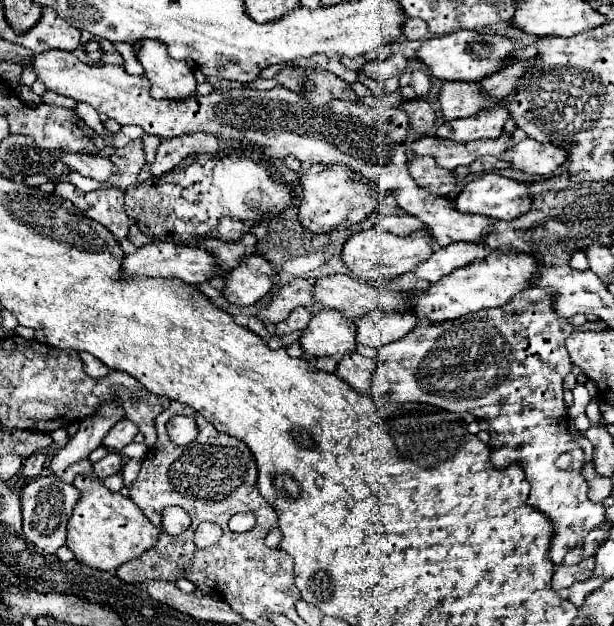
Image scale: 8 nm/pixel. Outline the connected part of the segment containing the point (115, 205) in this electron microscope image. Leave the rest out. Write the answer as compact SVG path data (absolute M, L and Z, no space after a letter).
M57 184L55 192L63 198L69 198L91 220L97 220L99 224L107 226L117 240L123 240L127 236L133 220L125 214L121 190L107 188L95 192L81 192L73 184Z

